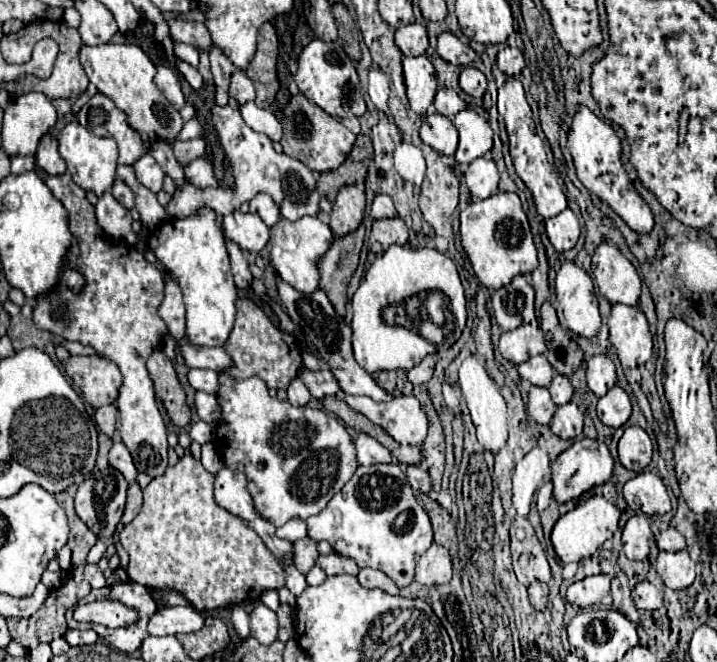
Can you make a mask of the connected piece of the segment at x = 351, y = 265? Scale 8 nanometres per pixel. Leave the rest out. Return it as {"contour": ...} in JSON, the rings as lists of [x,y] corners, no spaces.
{"contour":[[[359,227],[357,231],[335,239],[329,251],[317,263],[321,275],[319,289],[325,291],[325,295],[331,299],[333,307],[337,309],[337,315],[341,317],[345,317],[347,283],[351,281],[357,269],[363,237],[365,237],[365,229]]]}

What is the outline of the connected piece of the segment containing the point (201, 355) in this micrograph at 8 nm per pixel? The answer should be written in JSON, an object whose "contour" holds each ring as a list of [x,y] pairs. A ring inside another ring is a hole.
{"contour":[[[185,343],[181,349],[185,363],[189,367],[197,367],[197,369],[211,369],[215,373],[225,373],[233,367],[233,359],[227,355],[225,349],[221,347],[193,347],[191,343]]]}

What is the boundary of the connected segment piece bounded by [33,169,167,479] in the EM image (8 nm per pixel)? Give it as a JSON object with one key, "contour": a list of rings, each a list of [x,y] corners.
{"contour":[[[39,169],[47,187],[53,191],[69,211],[69,227],[77,239],[77,247],[69,251],[69,261],[85,275],[85,287],[81,295],[73,295],[65,287],[57,287],[49,295],[41,295],[33,309],[33,321],[37,327],[63,337],[67,341],[79,341],[95,347],[103,357],[115,361],[123,373],[123,385],[117,399],[121,415],[121,437],[131,451],[133,463],[139,473],[147,473],[151,479],[161,477],[167,469],[167,429],[155,403],[153,383],[145,369],[147,357],[157,349],[165,337],[165,321],[157,315],[163,301],[161,273],[149,263],[135,247],[127,243],[111,245],[101,239],[103,231],[95,223],[93,205],[85,199],[85,191],[73,183],[71,175],[49,177]]]}

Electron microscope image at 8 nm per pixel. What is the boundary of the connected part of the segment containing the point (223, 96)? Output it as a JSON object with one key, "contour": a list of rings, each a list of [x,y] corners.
{"contour":[[[213,43],[211,45],[211,51],[209,51],[209,57],[211,57],[211,73],[213,73],[213,79],[215,79],[215,85],[217,85],[217,103],[219,105],[227,105],[227,83],[229,83],[229,75],[235,73],[237,69],[229,63],[229,59],[223,55],[223,51]]]}

